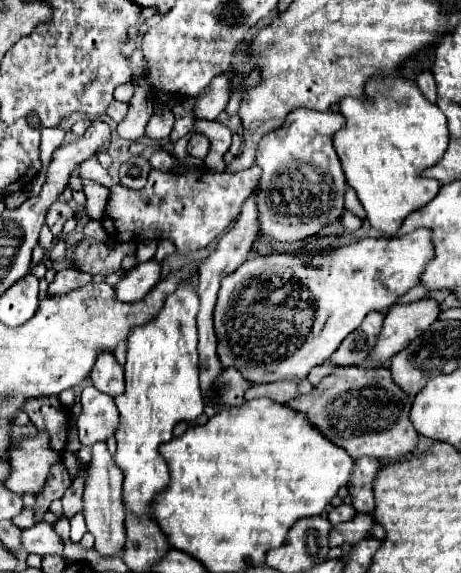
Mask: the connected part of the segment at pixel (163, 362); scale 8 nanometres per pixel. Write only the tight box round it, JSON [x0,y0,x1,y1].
[114,282,204,516]

